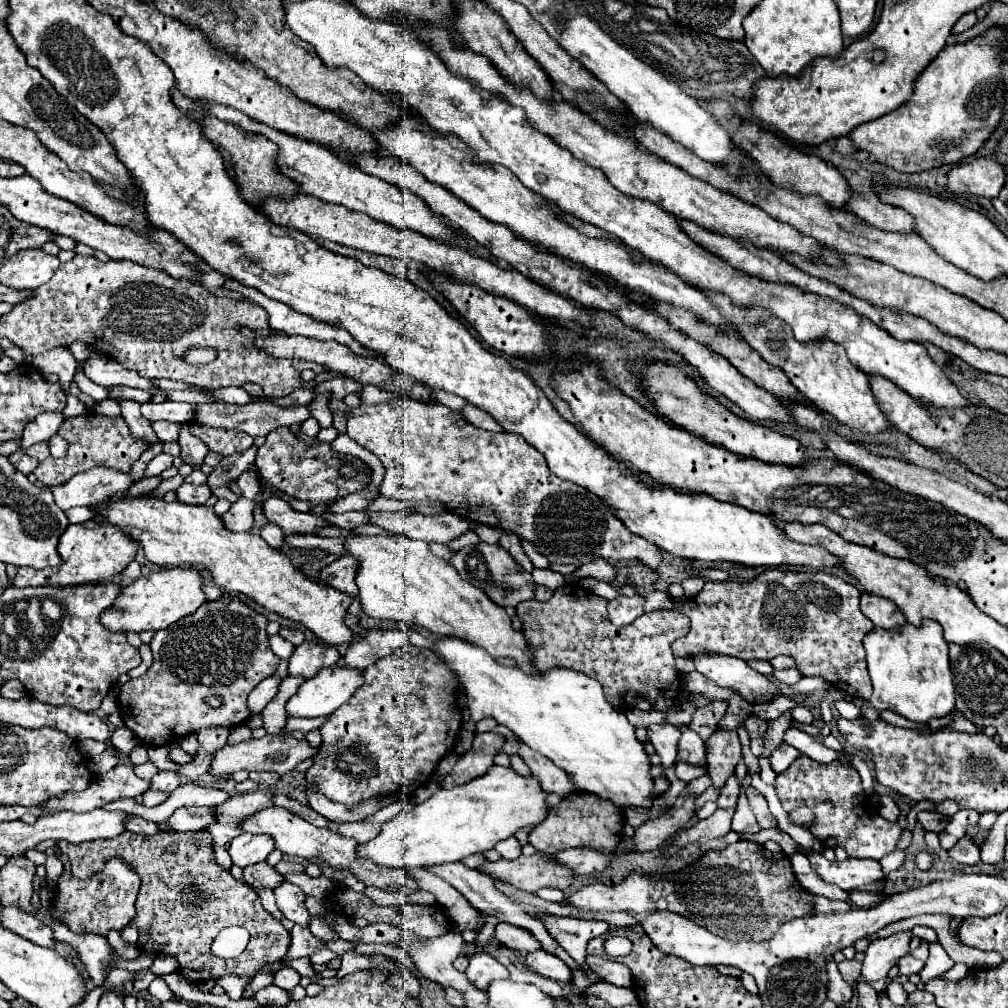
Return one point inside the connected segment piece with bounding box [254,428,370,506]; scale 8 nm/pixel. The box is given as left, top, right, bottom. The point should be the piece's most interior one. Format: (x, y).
(282, 463)

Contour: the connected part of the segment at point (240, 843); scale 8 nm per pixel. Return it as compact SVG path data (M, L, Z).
M244 832L244 834L236 836L234 840L230 840L226 844L226 850L236 866L246 868L250 864L264 862L268 858L268 854L274 850L274 842L270 840L270 836Z

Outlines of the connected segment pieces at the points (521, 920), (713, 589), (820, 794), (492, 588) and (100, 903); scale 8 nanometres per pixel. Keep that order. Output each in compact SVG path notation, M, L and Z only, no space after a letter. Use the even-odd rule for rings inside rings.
M456 862L456 864L442 864L442 866L434 866L434 868L428 868L430 872L434 872L436 876L440 876L442 880L446 880L448 884L452 884L464 898L468 898L470 900L470 904L476 908L476 910L480 910L484 916L498 916L500 918L500 922L504 920L504 922L512 922L512 924L516 924L516 926L522 926L522 928L526 928L528 932L534 932L534 936L538 936L538 940L542 942L542 948L546 950L546 952L550 952L550 954L554 954L554 956L558 956L560 960L564 960L568 966L570 966L570 970L574 972L574 986L580 990L580 992L584 992L594 980L592 978L588 978L588 974L584 972L584 970L580 970L578 968L578 964L558 946L558 942L546 932L546 928L536 920L536 918L530 918L528 916L528 912L522 912L522 906L520 904L516 904L516 902L512 902L508 896L504 896L502 892L498 892L496 890L496 886L494 886L494 880L490 878L490 876L486 876L486 874L482 874L482 872L478 872L478 870L470 870L470 868L466 868L462 862Z
M768 568L748 582L706 582L700 594L686 598L682 604L676 604L674 598L670 598L666 592L656 592L656 590L648 592L646 596L632 596L632 598L618 596L616 600L608 602L608 618L614 626L626 626L632 624L644 612L678 608L690 618L692 626L684 638L672 644L674 656L690 658L696 654L710 652L710 654L734 656L744 662L750 662L750 660L772 660L778 654L786 654L798 662L798 670L802 668L800 674L822 676L834 688L846 692L848 696L856 700L868 700L872 694L872 684L866 668L866 652L862 646L862 638L874 628L874 624L860 612L858 602L860 602L860 590L828 572L810 570L804 574L794 574L788 570Z
M800 756L796 762L790 764L790 768L776 776L774 788L784 808L812 808L816 824L810 828L810 832L818 840L834 836L838 840L838 846L844 846L848 850L848 856L852 858L880 860L886 854L894 852L900 840L902 828L884 820L882 816L870 814L870 810L866 808L866 796L858 772L854 768L842 766L838 760L834 760L832 764L820 764L810 760L808 756Z
M480 542L478 546L466 546L452 556L452 566L458 570L462 580L484 590L486 596L498 606L516 608L520 602L534 598L536 584L534 584L532 574L524 572L502 546L490 546L484 542Z
M122 858L106 860L104 868L88 880L78 880L70 870L64 870L58 878L54 904L48 908L48 914L66 924L74 934L100 934L108 936L110 930L122 932L132 918L136 916L136 896L140 888L140 876L126 864Z

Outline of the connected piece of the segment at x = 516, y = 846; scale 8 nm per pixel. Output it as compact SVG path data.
M512 836L512 838L508 838L508 840L502 840L502 842L498 842L496 844L496 850L502 854L502 858L506 858L506 860L514 860L514 858L518 858L522 852L522 844Z

